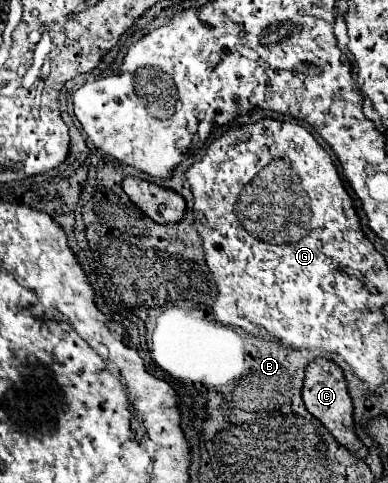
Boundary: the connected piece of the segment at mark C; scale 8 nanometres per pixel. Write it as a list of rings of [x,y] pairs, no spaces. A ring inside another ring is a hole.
[[[315,359],[307,365],[305,369],[305,383],[303,383],[303,401],[309,413],[313,413],[331,433],[333,437],[345,445],[349,451],[353,451],[359,457],[367,455],[367,449],[361,445],[361,441],[357,439],[355,431],[353,431],[353,403],[351,397],[347,393],[347,381],[345,381],[345,373],[339,365],[335,365],[329,359]]]

